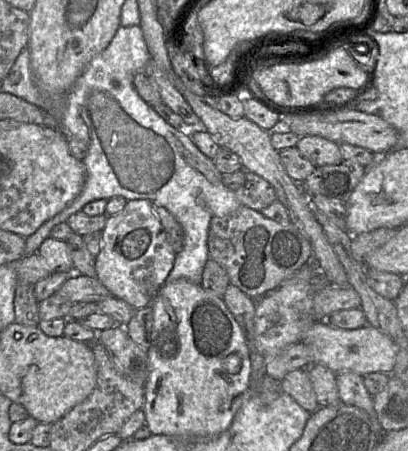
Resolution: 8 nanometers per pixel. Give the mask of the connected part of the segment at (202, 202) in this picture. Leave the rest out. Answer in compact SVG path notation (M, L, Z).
M139 25L120 26L109 45L89 62L71 87L58 129L69 138L79 139L87 145L88 153L83 160L86 171L85 183L79 195L69 205L45 222L33 235L27 237L24 256L31 256L37 252L56 225L66 222L72 214L80 212L89 202L109 200L116 196L123 197L126 201L142 199L168 210L184 230L183 249L176 254L166 282L185 279L201 284L203 269L209 259L210 222L214 217L225 217L233 213L241 204L236 198L235 191L223 185L222 174L212 160L193 144L188 131L183 133L170 126L137 93L133 85L134 76L145 71L150 58Z

